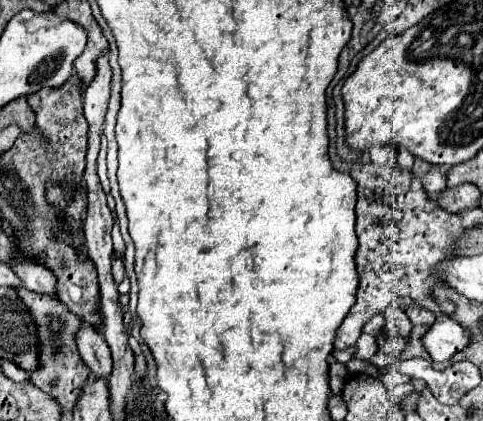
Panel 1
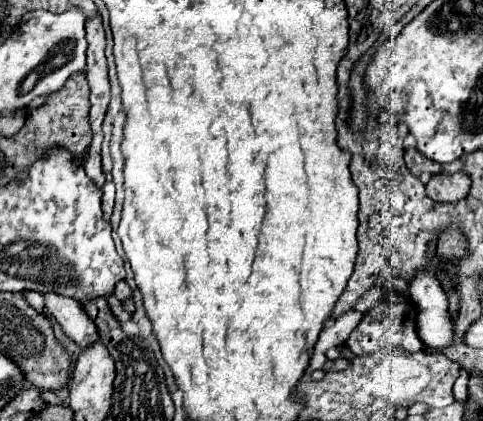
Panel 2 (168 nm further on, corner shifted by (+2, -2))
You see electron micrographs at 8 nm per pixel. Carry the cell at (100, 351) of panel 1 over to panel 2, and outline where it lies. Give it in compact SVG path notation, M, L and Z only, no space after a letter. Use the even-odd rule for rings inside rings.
M44 294L46 310L64 328L66 336L74 340L82 350L98 340L98 330L86 310L74 302L74 298L62 298L60 294Z

